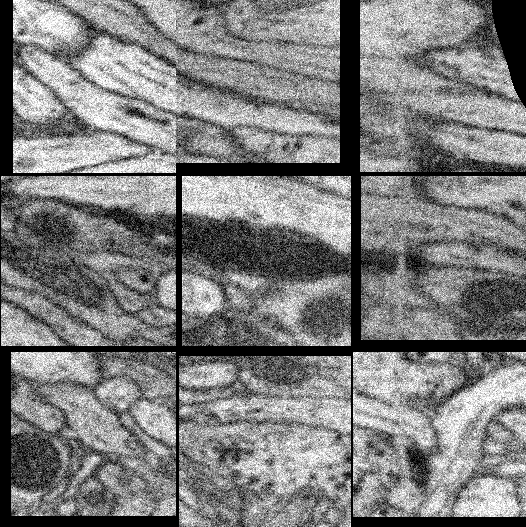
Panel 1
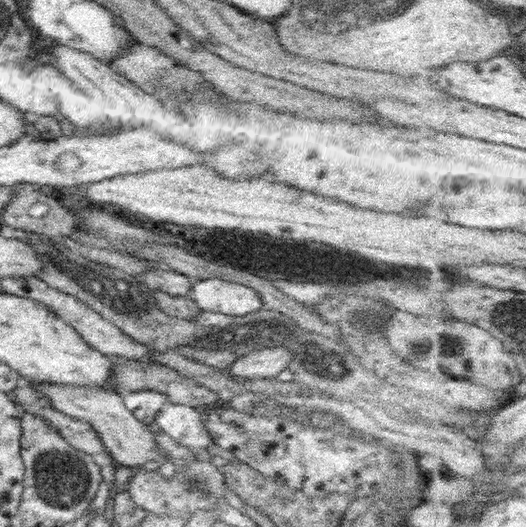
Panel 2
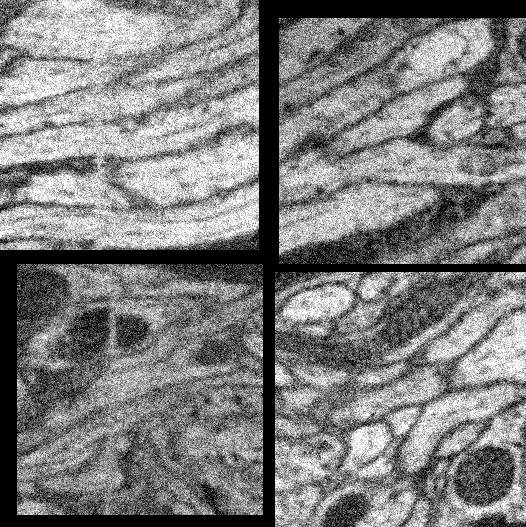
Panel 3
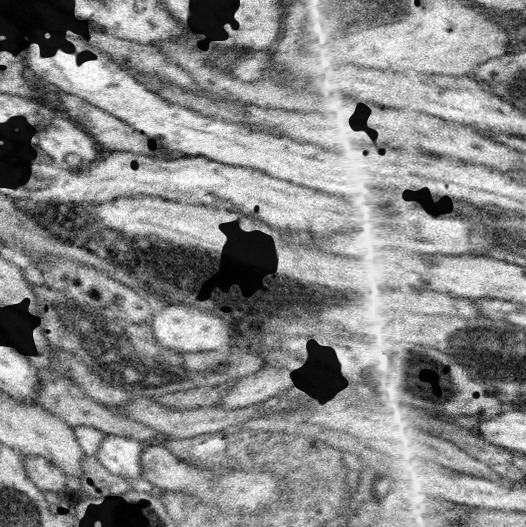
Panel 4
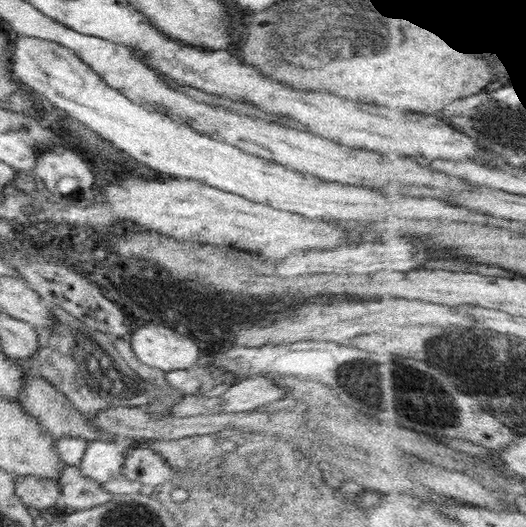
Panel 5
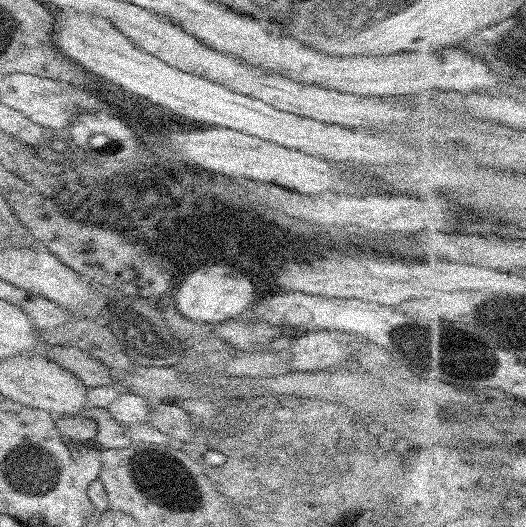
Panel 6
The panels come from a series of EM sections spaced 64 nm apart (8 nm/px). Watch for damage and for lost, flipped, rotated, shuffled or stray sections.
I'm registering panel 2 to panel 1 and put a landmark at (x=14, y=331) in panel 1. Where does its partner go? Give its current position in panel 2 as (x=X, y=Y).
(x=46, y=335)

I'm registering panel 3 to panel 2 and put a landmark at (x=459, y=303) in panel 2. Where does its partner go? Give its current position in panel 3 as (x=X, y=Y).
(x=92, y=283)

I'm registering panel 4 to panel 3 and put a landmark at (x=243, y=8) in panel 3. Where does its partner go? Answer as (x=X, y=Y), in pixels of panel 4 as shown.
(x=269, y=64)

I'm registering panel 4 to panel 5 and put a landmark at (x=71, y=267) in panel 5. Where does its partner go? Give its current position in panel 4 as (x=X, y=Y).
(x=73, y=248)

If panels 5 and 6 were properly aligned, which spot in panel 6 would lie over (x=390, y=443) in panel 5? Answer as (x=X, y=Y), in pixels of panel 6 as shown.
(x=432, y=398)

